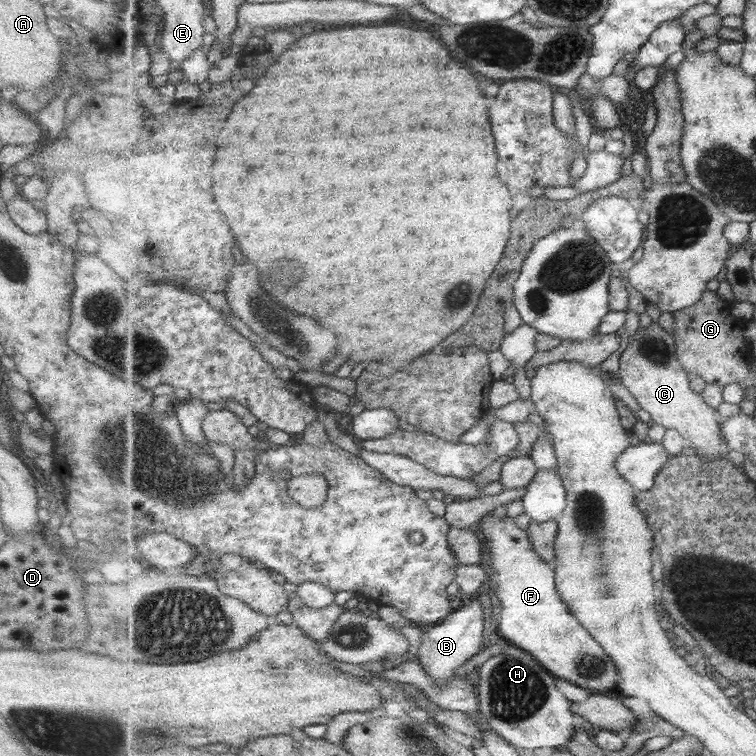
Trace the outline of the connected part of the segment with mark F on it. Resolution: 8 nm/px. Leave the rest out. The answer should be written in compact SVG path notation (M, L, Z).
M491 512L485 514L476 529L483 538L484 549L489 547L489 564L492 567L491 594L501 605L502 612L498 620L498 632L509 644L523 649L538 661L555 677L563 678L569 683L589 689L593 693L603 690L619 691L617 679L620 676L613 657L605 651L599 641L580 623L565 601L561 598L556 584L556 562L545 562L543 556L535 552L527 530L519 528L513 517L493 517Z

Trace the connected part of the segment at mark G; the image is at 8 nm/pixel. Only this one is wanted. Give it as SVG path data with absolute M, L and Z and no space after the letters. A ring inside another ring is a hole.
M716 291L703 292L700 301L693 306L672 313L675 317L675 340L677 357L689 372L690 378L703 377L707 384L721 387L746 382L750 378L750 362L755 358L751 345L743 336L747 321L733 314L732 305L726 303Z

